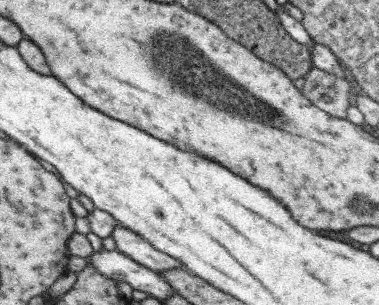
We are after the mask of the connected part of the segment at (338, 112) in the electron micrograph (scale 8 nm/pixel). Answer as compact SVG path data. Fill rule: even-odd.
M311 67L303 77L302 94L321 111L331 117L345 119L349 107L350 82L317 68Z

